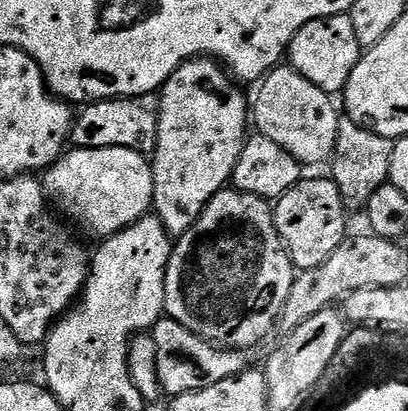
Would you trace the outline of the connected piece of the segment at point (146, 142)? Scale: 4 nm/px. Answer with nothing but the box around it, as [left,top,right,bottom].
[71,94,161,156]

